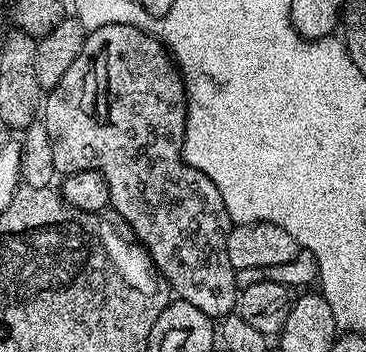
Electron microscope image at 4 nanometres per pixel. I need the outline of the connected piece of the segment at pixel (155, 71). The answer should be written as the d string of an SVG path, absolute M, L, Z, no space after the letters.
M133 25L99 27L86 36L83 51L79 51L75 63L71 63L71 67L67 67L67 75L63 75L63 79L59 79L59 83L54 89L48 90L43 101L43 124L51 135L51 143L55 151L55 167L58 174L68 175L75 171L87 171L88 169L94 169L103 174L109 184L112 212L117 212L133 228L134 235L145 244L145 249L149 252L150 259L153 260L152 264L165 276L165 280L169 282L170 290L180 300L191 303L191 307L199 307L199 311L203 311L207 316L220 319L230 316L236 310L239 296L239 290L235 283L237 270L233 268L231 259L227 259L227 239L229 238L231 222L223 201L223 195L219 193L219 187L215 187L215 183L211 183L211 179L207 175L203 175L203 171L194 173L192 169L186 169L185 166L178 164L178 141L181 138L182 116L181 86L177 84L179 76L179 70L169 50L152 33L137 29Z

